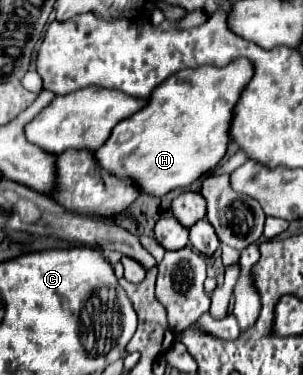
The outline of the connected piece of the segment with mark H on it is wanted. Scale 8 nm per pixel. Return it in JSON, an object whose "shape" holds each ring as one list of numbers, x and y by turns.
{"shape":[[237,58,223,68,201,66,195,70,179,70,177,74,169,76,151,92,147,106,125,122,119,122,113,128,109,140,95,152,101,168,119,178,135,180,139,190,151,196,163,196,175,188,191,186,199,176,217,168,223,160,231,142,229,122,239,102,241,90,245,90,249,84,249,78,253,78,253,62,249,62,249,58]]}

